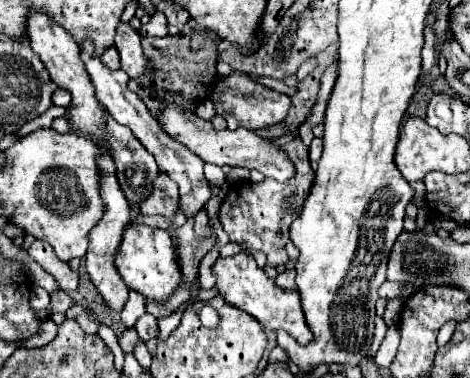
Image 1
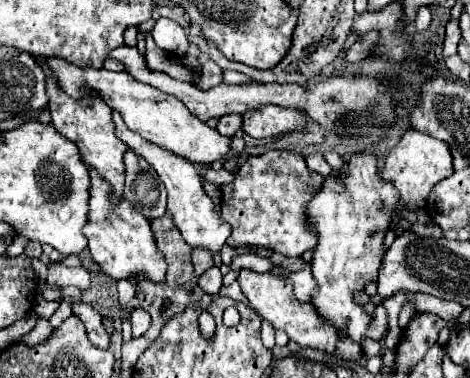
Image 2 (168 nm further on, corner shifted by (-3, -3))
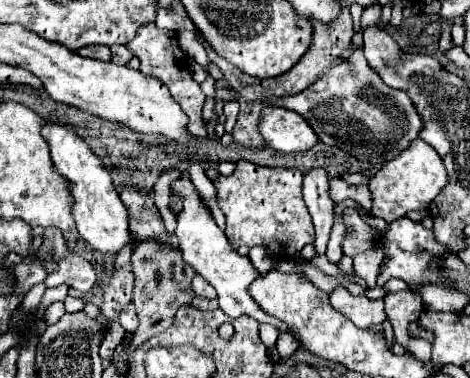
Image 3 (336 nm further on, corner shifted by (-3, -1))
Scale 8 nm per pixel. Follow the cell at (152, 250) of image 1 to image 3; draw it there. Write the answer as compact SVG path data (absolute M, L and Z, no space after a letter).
M45 124L41 128L41 134L45 142L49 144L51 162L55 166L55 172L67 178L69 182L67 188L73 198L71 214L77 220L77 232L93 250L115 256L125 244L133 242L133 234L129 232L127 208L121 202L107 168L69 124Z

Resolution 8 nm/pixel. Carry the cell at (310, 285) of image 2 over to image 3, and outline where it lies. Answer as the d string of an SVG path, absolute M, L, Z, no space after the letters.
M343 286L331 292L331 304L335 310L345 314L357 328L369 328L381 324L386 319L383 299L369 300L349 294Z

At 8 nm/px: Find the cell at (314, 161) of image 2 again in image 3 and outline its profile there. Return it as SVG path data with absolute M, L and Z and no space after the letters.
M323 168L309 170L303 178L303 198L315 224L315 256L325 254L331 226L333 226L333 202L329 198L329 180Z

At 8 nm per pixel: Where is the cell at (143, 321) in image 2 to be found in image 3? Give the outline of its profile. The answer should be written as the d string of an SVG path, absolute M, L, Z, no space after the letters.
M129 302L121 314L119 314L119 324L127 330L127 332L135 332L137 326L139 326L139 320L137 320L137 312L135 312L135 306L133 302Z

